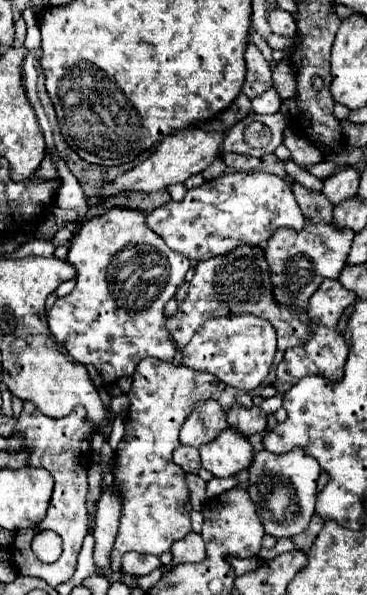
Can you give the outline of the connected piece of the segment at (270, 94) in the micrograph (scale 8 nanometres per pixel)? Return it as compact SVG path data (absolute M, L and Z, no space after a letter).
M271 87L263 95L253 99L253 111L257 111L257 113L277 113L281 103L283 103L283 99L279 97L277 89Z

